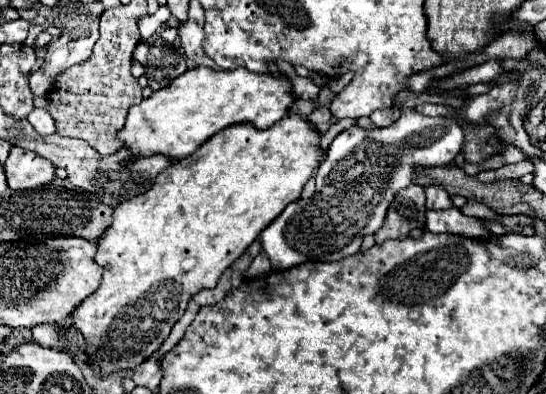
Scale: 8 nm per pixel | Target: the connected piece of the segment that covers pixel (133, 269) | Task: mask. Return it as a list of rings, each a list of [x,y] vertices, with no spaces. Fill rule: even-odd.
[[[289,111],[281,121],[277,121],[275,125],[271,125],[269,129],[255,129],[251,125],[237,125],[237,127],[227,127],[223,131],[219,131],[215,137],[211,137],[207,143],[203,143],[191,157],[187,159],[179,159],[175,161],[171,167],[167,167],[155,181],[155,185],[143,193],[137,195],[129,201],[119,203],[113,209],[113,221],[111,227],[107,227],[107,233],[101,235],[101,239],[97,239],[97,253],[95,253],[95,263],[101,263],[103,267],[103,279],[101,285],[97,287],[97,291],[93,291],[91,297],[87,297],[83,303],[79,303],[79,307],[75,307],[75,311],[71,311],[71,325],[83,335],[85,339],[85,355],[87,355],[87,363],[93,369],[93,373],[97,377],[107,377],[113,373],[121,373],[121,371],[129,371],[135,369],[137,363],[143,363],[145,359],[149,359],[161,345],[163,341],[169,337],[173,325],[183,317],[187,303],[191,301],[191,297],[195,293],[199,293],[201,289],[211,289],[215,287],[215,283],[219,281],[219,275],[231,267],[231,263],[261,235],[261,231],[275,219],[279,217],[279,213],[291,203],[297,201],[301,197],[301,189],[307,183],[309,177],[313,177],[319,161],[321,161],[321,151],[319,151],[319,139],[321,133],[311,129],[311,123],[303,121],[297,113]]]

